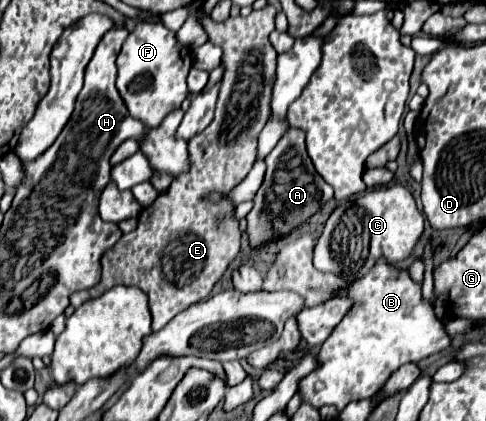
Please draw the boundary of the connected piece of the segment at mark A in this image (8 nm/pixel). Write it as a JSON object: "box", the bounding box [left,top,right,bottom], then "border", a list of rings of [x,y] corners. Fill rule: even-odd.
{"box":[248,128,332,248],"border":[[[290,128],[276,148],[266,156],[266,178],[254,198],[254,208],[248,214],[248,236],[250,244],[258,248],[260,244],[282,236],[284,232],[290,232],[294,226],[308,220],[312,214],[320,210],[324,202],[332,198],[332,188],[314,172],[312,160],[306,154],[304,146],[304,132],[298,128]]]}

